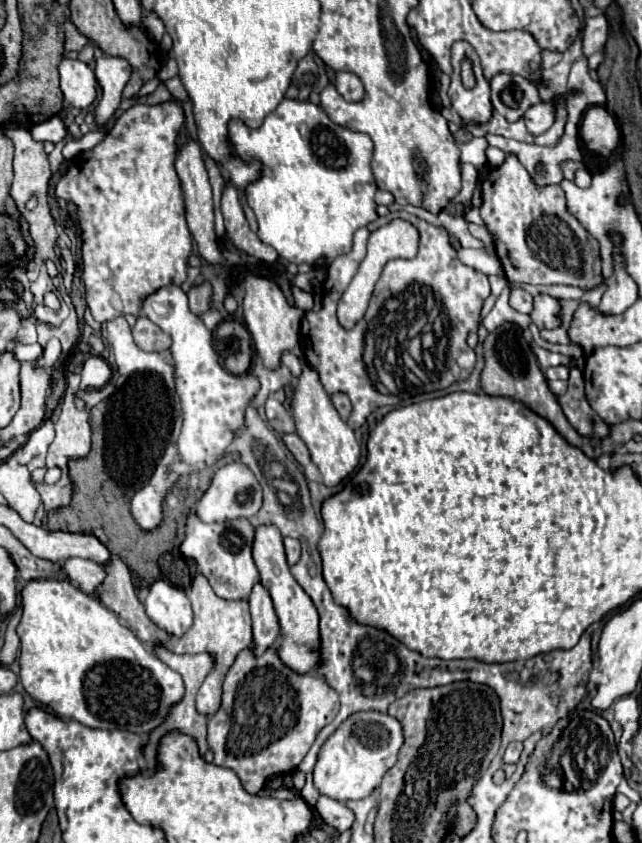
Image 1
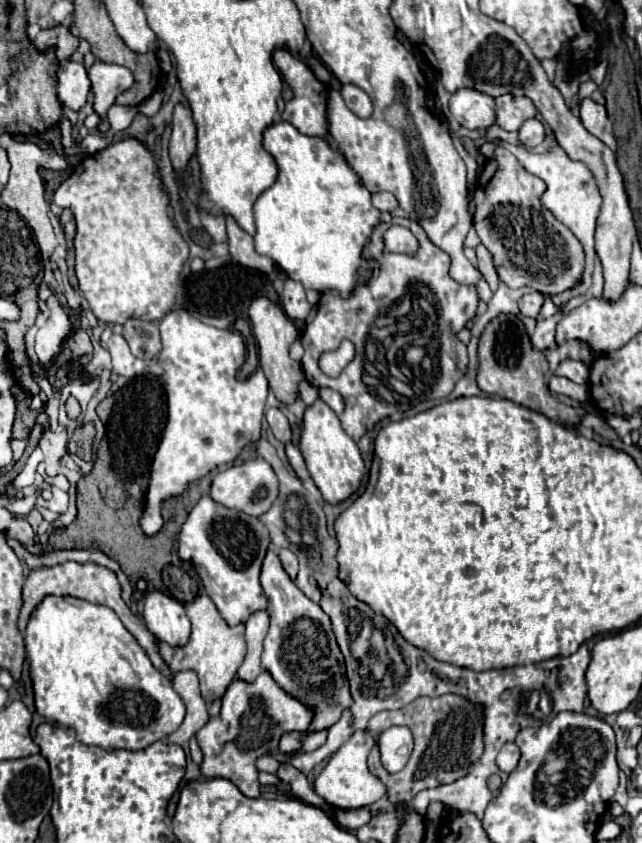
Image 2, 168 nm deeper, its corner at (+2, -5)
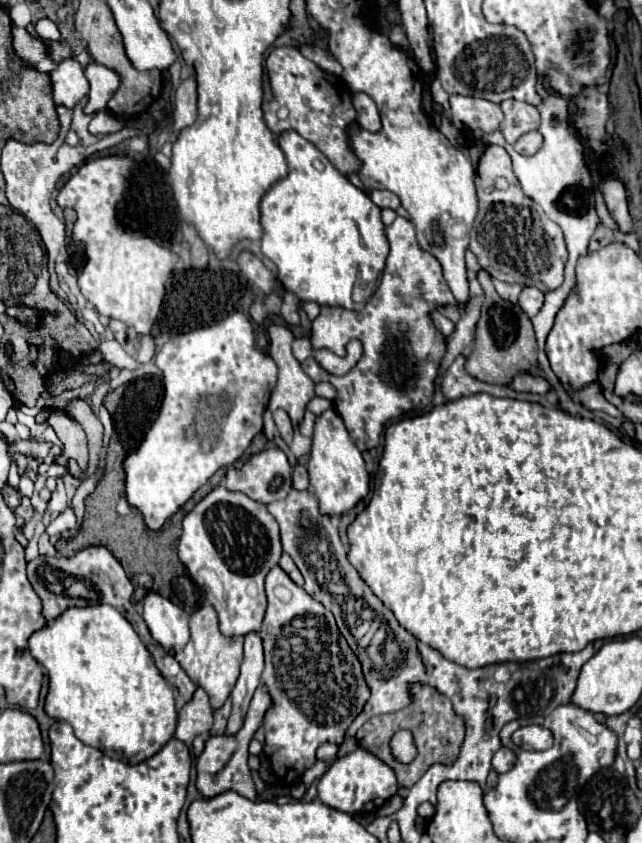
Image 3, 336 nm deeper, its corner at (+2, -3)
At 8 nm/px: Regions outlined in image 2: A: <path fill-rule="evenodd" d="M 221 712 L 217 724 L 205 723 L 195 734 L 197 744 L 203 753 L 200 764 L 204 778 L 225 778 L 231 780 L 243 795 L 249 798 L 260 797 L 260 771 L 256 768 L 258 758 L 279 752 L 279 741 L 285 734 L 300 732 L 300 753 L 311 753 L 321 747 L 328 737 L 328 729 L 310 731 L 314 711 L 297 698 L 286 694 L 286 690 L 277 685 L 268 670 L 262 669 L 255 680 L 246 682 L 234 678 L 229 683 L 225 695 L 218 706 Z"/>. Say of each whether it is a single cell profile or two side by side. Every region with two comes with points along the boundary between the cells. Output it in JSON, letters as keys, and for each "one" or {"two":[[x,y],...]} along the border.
{"A":"one"}

